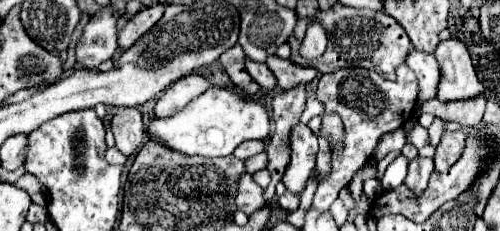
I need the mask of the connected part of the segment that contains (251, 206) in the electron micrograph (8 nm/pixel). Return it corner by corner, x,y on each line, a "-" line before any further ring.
243,173
237,181
235,203
237,203
237,209
241,209
245,215
251,215
265,205
263,189
253,181
253,177
249,173

